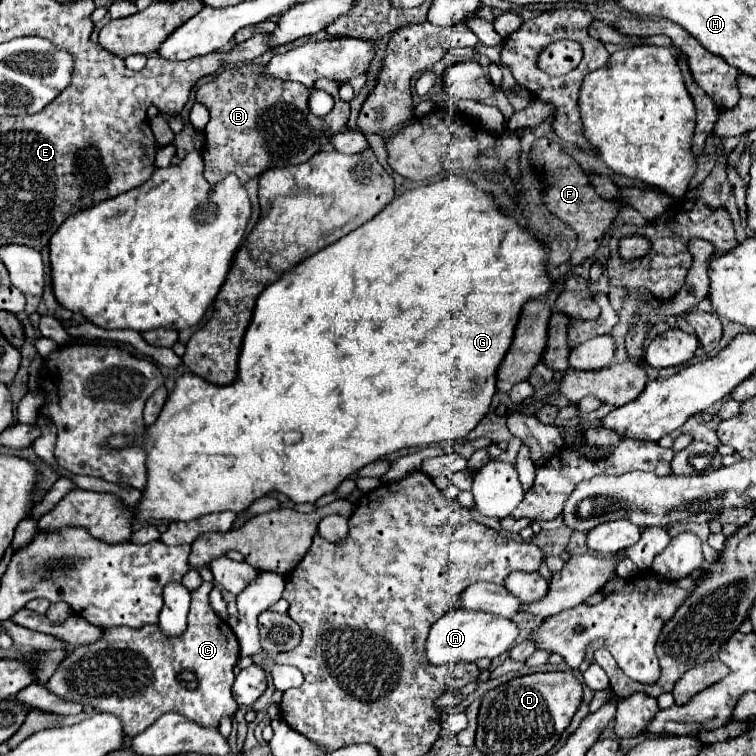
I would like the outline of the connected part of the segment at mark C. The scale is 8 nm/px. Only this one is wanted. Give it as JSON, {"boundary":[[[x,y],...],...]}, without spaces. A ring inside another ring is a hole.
{"boundary":[[[203,583],[199,589],[191,593],[189,627],[179,639],[167,639],[165,635],[161,635],[157,625],[141,627],[141,631],[133,631],[129,627],[105,629],[99,641],[71,651],[67,659],[61,661],[55,675],[47,683],[47,689],[67,701],[93,705],[95,709],[103,713],[117,715],[123,723],[125,735],[131,739],[143,733],[155,719],[159,719],[163,713],[169,713],[169,711],[181,713],[187,719],[197,721],[205,727],[219,727],[219,719],[223,715],[233,717],[237,711],[237,701],[233,699],[231,687],[235,679],[233,667],[239,659],[239,643],[231,627],[223,623],[221,617],[217,617],[215,611],[211,609],[209,605],[211,589],[213,589],[213,583]]]}

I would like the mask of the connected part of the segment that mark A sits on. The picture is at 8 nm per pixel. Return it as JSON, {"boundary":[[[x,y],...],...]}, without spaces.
{"boundary":[[[453,609],[447,611],[437,623],[433,623],[427,637],[427,659],[433,665],[449,665],[457,661],[477,661],[481,657],[495,659],[509,651],[519,635],[515,621],[505,617],[495,617],[493,613],[473,611],[473,609]]]}

